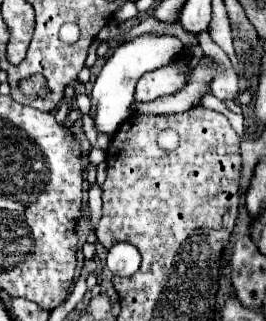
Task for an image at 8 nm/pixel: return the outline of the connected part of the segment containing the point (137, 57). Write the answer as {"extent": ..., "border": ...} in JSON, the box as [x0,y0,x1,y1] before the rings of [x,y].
{"extent":[92,34,184,136],"border":[[[144,34],[144,36],[138,36],[130,42],[120,44],[116,48],[116,52],[108,58],[108,62],[104,64],[102,72],[98,74],[98,78],[92,86],[92,100],[96,102],[96,116],[94,116],[96,130],[100,134],[112,136],[118,130],[118,126],[132,112],[134,88],[136,88],[138,78],[146,72],[152,72],[156,68],[170,64],[178,56],[178,50],[182,50],[182,48],[184,46],[176,36],[156,36],[156,34]]]}

